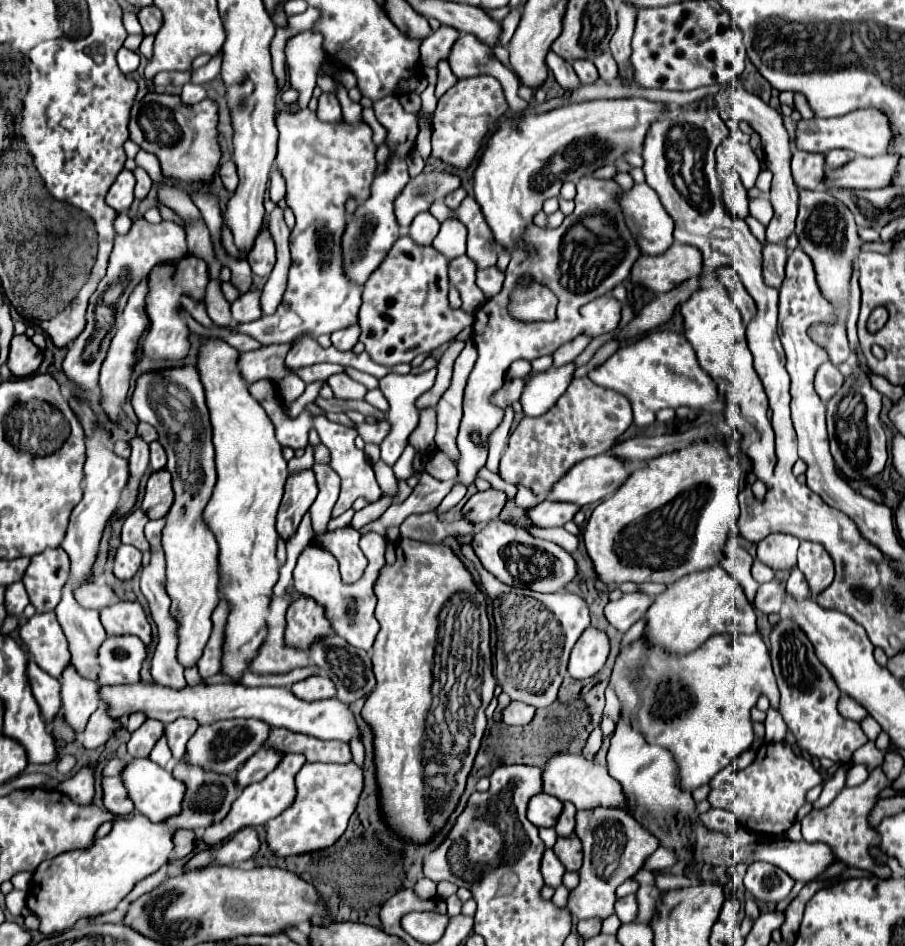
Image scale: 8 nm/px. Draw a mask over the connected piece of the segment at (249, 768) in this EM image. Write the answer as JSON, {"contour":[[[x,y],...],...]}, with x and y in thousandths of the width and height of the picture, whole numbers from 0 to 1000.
{"contour":[[[290,791],[285,793],[278,801],[272,803],[272,808],[261,816],[261,827],[265,833],[278,829],[278,827],[287,827],[294,822],[294,818],[298,818],[312,803],[312,795],[309,793],[301,793],[301,791]]]}

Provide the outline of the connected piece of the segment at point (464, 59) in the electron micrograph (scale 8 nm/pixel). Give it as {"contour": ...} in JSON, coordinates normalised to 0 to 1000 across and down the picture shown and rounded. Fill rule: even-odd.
{"contour":[[[513,36],[506,40],[506,44],[497,55],[495,66],[506,82],[519,82],[530,78],[546,80],[555,89],[564,118],[577,121],[583,116],[583,108],[579,108],[572,101],[572,82],[568,80],[568,76],[559,72],[546,59],[546,55],[539,49],[533,49],[533,44],[528,44],[528,40],[524,40],[522,36]]]}

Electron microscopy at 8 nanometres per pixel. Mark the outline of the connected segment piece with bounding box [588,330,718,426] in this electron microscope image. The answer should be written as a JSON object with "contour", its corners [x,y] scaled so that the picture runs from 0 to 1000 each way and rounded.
{"contour":[[[720,351],[696,366],[683,368],[659,393],[650,400],[667,410],[681,412],[694,421],[701,438],[703,450],[714,450],[723,446],[723,440],[729,431],[778,431],[785,425],[793,423],[793,412],[787,400],[773,389],[769,374],[758,357],[745,351]]]}

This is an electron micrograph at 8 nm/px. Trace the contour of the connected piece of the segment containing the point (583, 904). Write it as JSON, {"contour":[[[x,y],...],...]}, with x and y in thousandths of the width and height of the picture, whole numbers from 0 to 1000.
{"contour":[[[643,856],[643,860],[636,860],[636,882],[645,894],[645,913],[641,918],[641,934],[630,943],[628,962],[639,973],[670,973],[678,966],[681,939],[712,918],[714,907],[723,903],[729,888],[687,856]]]}

